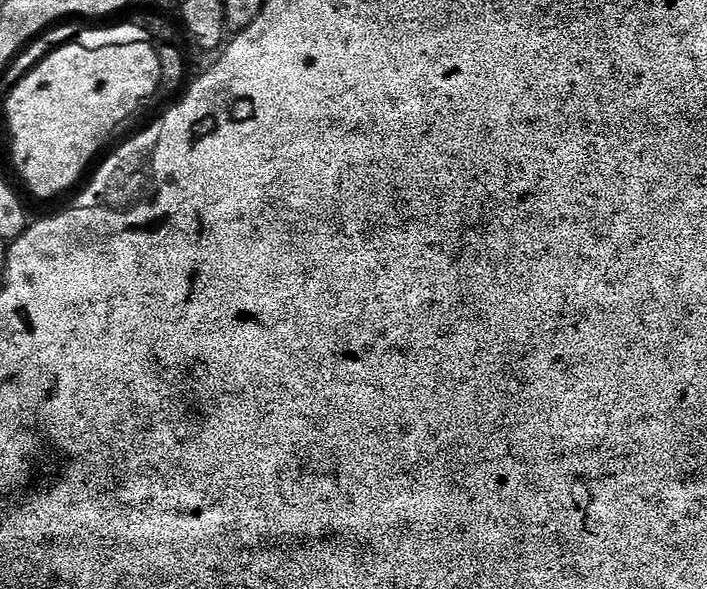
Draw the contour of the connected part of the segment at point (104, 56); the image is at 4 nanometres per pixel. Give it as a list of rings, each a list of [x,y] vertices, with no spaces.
[[[66,43],[58,48],[29,76],[22,77],[8,96],[12,156],[25,186],[40,200],[66,191],[84,171],[87,173],[88,163],[101,155],[100,147],[111,138],[112,131],[127,116],[134,115],[140,103],[150,99],[156,88],[158,92],[161,87],[156,44],[151,48],[144,48],[144,44],[128,44],[128,48],[104,48],[104,52],[84,52],[84,48],[70,48]]]

